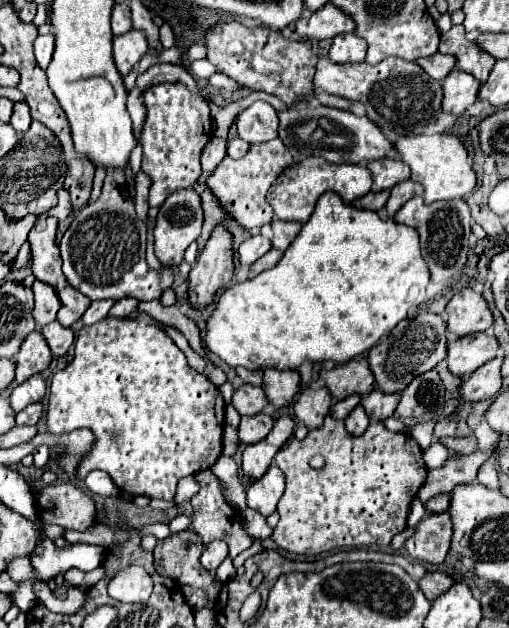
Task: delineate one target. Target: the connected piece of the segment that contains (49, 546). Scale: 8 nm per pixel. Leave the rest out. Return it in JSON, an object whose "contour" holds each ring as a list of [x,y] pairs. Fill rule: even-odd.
{"contour":[[[40,531],[40,541],[36,541],[36,553],[32,553],[34,577],[36,577],[38,581],[44,581],[44,583],[50,583],[54,577],[58,577],[58,573],[66,573],[68,569],[74,569],[74,567],[80,569],[80,571],[84,571],[84,573],[88,573],[88,571],[100,567],[102,561],[104,561],[104,547],[100,547],[100,545],[88,545],[88,543],[76,543],[76,545],[66,545],[66,547],[62,549],[62,547],[56,547],[54,542],[50,541],[42,531]]]}

